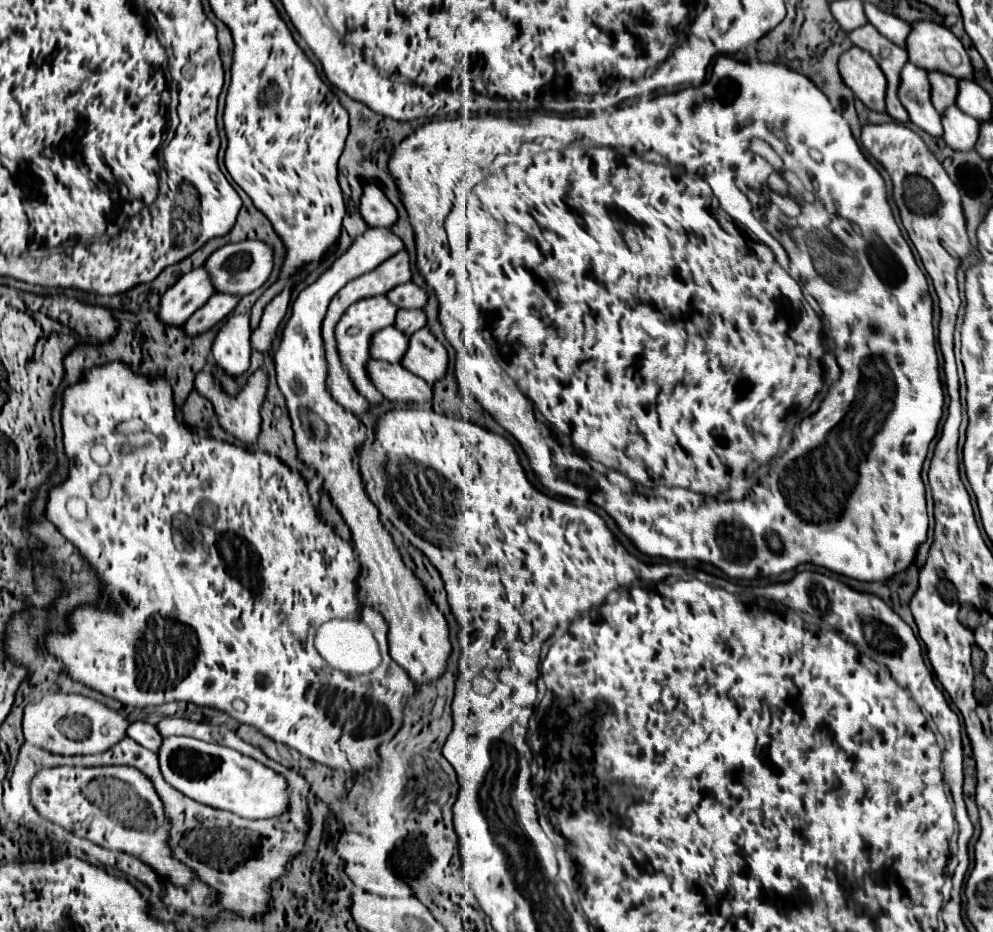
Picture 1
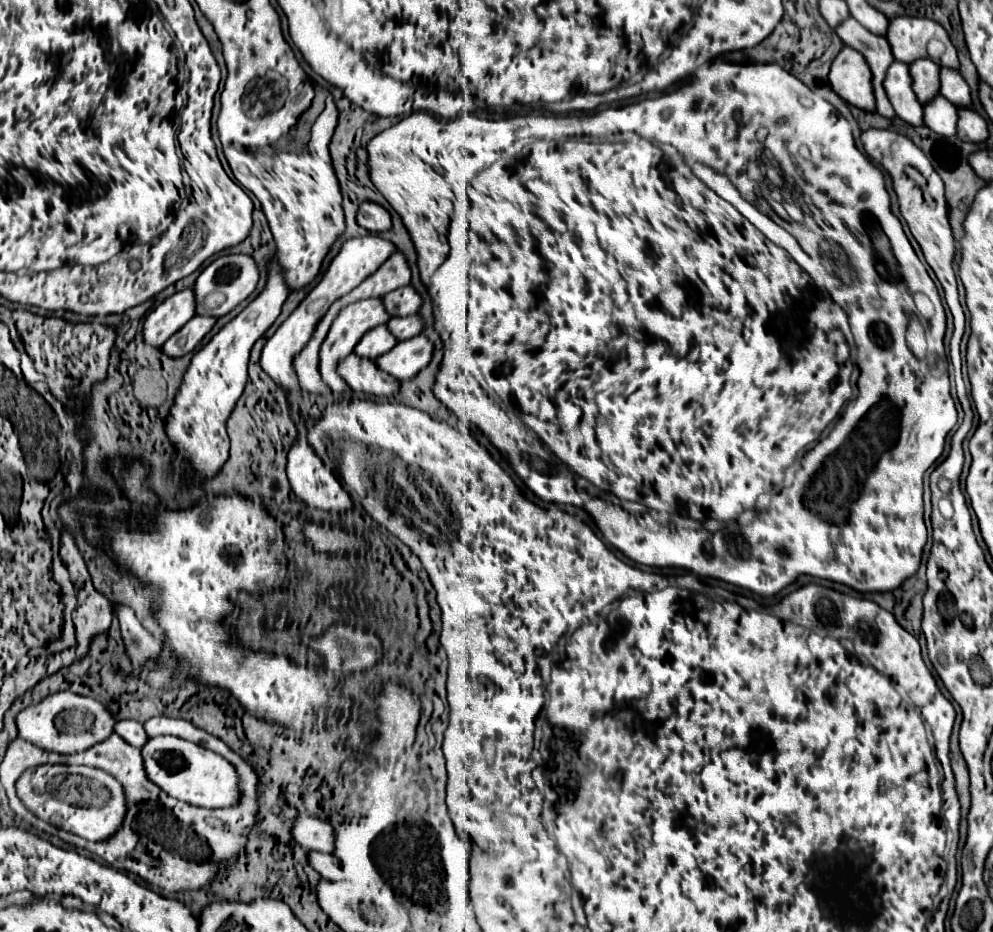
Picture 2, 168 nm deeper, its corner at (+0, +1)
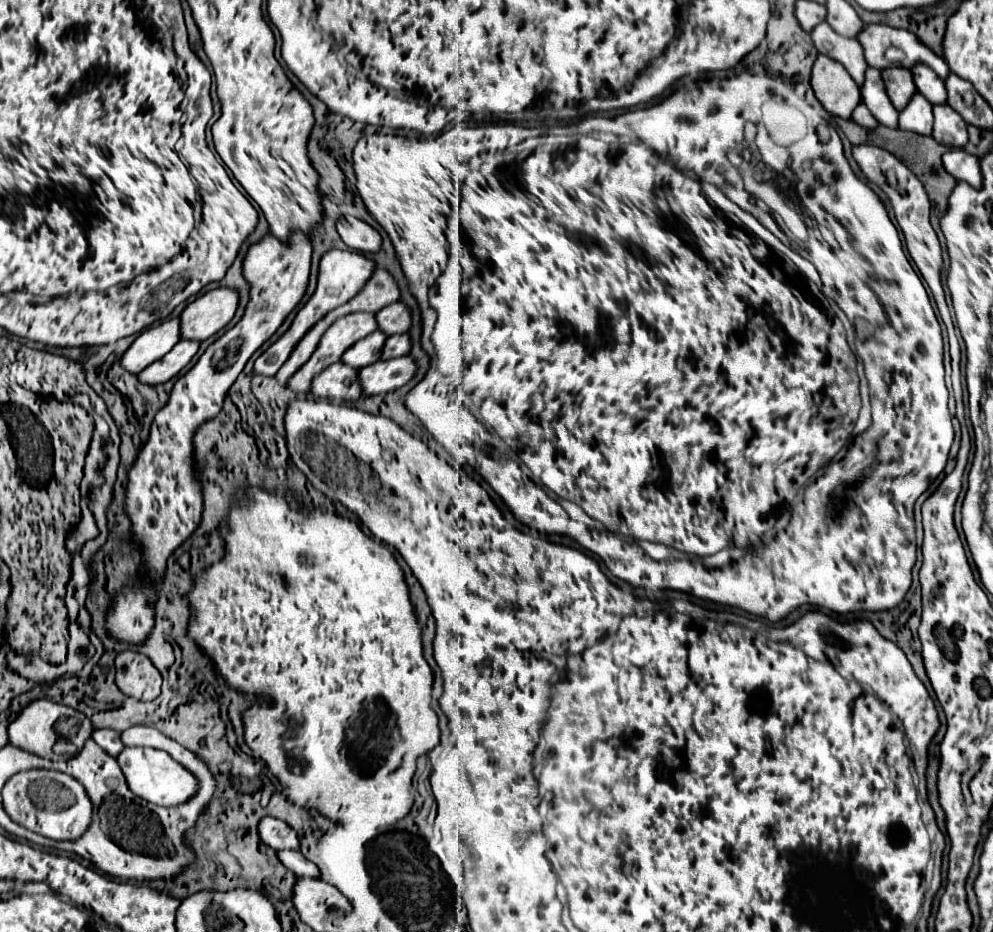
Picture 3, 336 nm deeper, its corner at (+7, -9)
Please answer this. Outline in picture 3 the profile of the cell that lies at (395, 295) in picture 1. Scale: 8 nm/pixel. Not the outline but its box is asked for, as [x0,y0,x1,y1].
[377,301,411,335]

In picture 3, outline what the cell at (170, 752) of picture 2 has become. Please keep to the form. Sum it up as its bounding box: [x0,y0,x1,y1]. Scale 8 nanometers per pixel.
[117,747,199,807]

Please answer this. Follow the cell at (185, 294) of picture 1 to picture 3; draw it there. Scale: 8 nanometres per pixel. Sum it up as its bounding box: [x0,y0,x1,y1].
[121,317,179,373]

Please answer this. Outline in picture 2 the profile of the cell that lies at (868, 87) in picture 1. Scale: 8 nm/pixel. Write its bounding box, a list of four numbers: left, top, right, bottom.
[828,49,876,111]

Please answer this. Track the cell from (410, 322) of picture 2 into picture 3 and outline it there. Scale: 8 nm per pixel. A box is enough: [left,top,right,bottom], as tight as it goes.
[383,333,411,359]

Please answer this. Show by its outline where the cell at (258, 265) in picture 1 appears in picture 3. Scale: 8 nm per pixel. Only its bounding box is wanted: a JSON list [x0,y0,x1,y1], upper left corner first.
[181,287,239,341]

